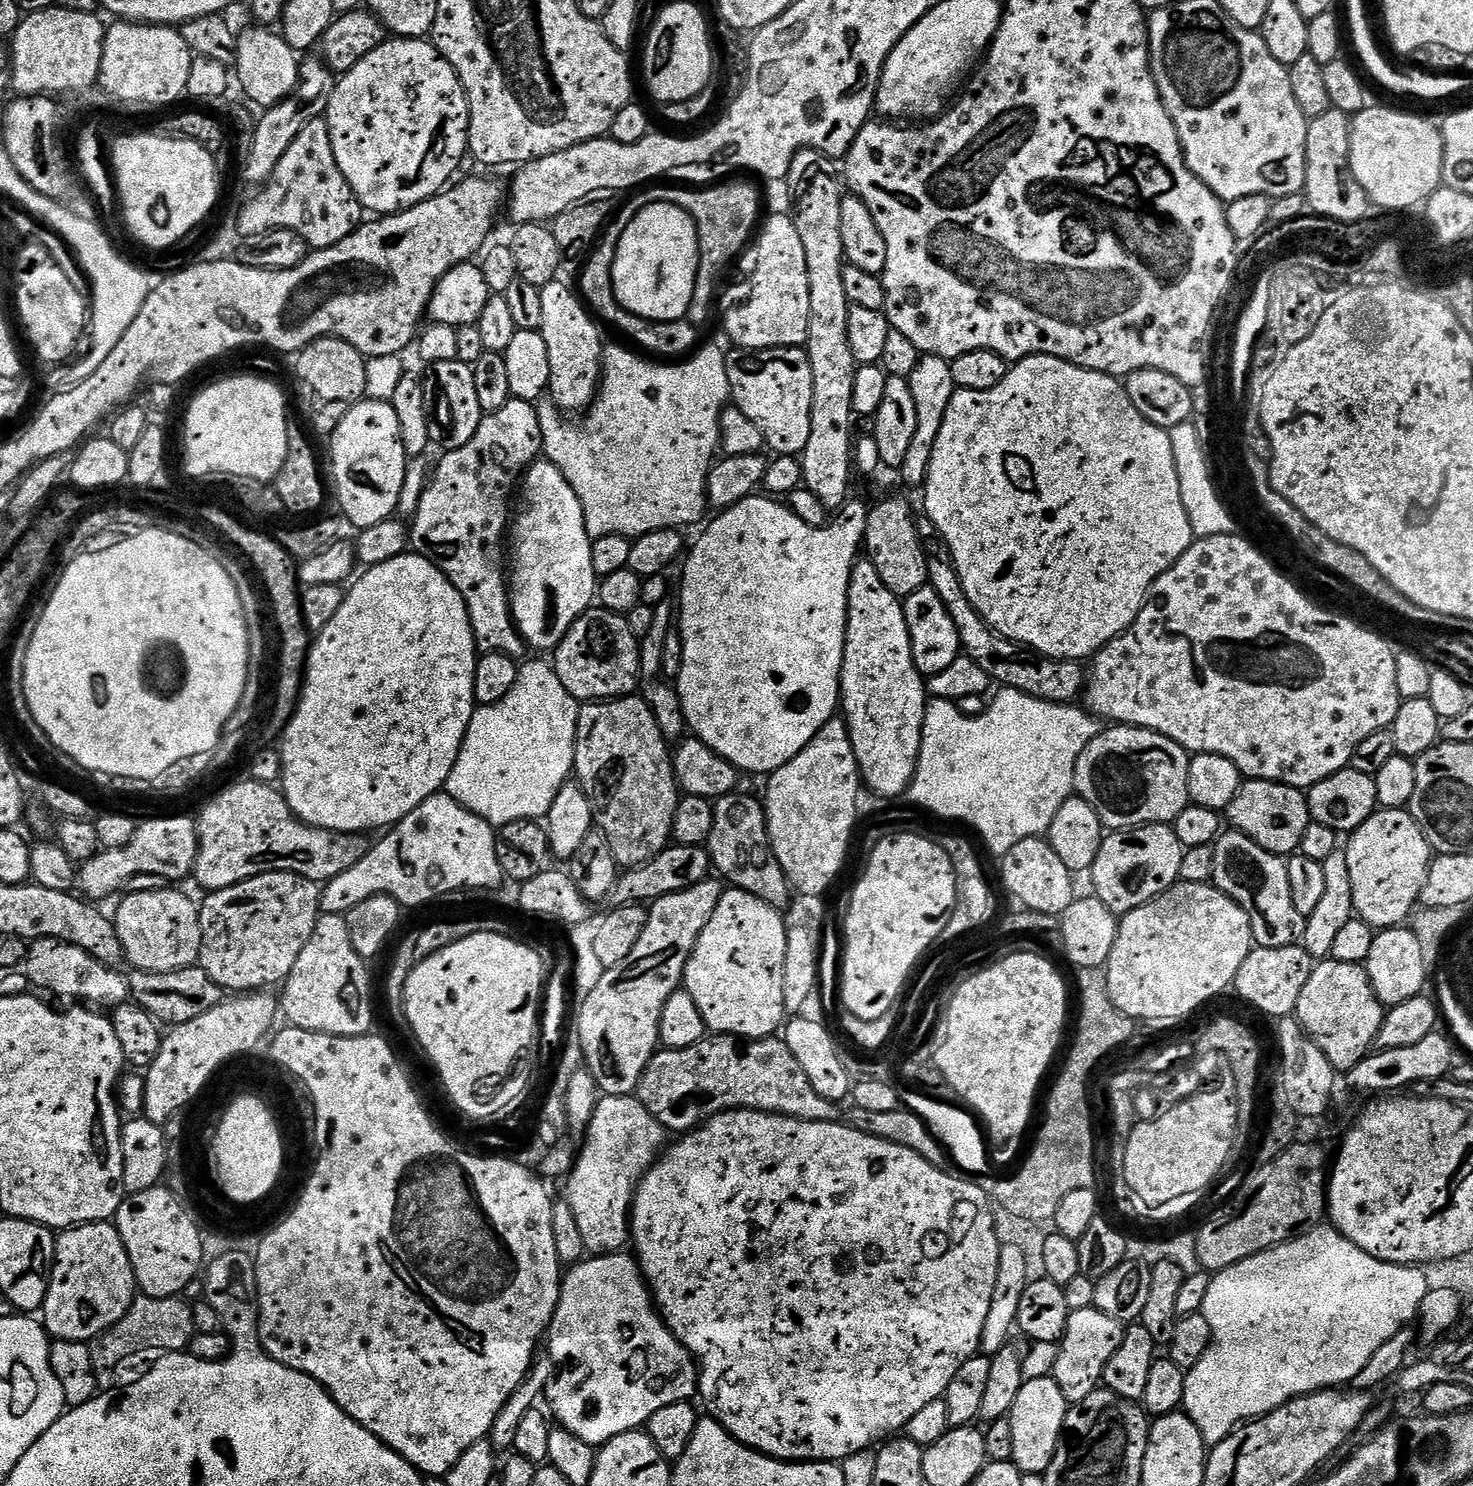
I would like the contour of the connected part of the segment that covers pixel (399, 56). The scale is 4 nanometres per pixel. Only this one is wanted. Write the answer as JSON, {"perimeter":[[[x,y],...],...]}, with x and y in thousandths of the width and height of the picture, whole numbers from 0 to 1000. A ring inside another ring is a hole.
{"perimeter":[[[264,26],[261,28],[259,31],[257,31],[257,34],[254,34],[252,36],[248,36],[248,39],[246,39],[246,42],[243,42],[238,46],[237,48],[233,49],[228,55],[228,59],[226,61],[226,65],[223,67],[223,71],[221,76],[221,80],[223,82],[223,90],[224,90],[224,96],[225,96],[225,100],[227,101],[227,106],[229,109],[229,114],[232,114],[232,117],[235,120],[235,122],[240,128],[240,131],[244,133],[245,138],[248,141],[250,140],[253,142],[253,144],[265,144],[267,143],[274,143],[276,140],[280,140],[282,137],[286,137],[287,135],[291,135],[292,133],[295,132],[297,129],[299,129],[308,120],[307,118],[312,113],[312,110],[314,109],[315,105],[316,108],[316,103],[318,102],[318,81],[319,80],[318,77],[318,65],[315,63],[315,59],[312,55],[312,50],[305,44],[305,42],[303,42],[303,39],[299,35],[296,33],[293,28],[290,26],[287,27],[275,27],[274,26]]]}

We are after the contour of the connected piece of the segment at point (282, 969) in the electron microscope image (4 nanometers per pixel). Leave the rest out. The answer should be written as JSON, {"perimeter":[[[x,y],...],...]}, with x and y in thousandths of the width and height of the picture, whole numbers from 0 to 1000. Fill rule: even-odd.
{"perimeter":[[[179,587],[164,595],[151,598],[147,600],[141,600],[138,608],[135,609],[136,635],[135,651],[143,655],[143,658],[149,665],[158,669],[165,669],[172,666],[179,666],[182,662],[192,663],[196,659],[197,653],[200,653],[200,647],[202,647],[202,642],[210,634],[210,629],[213,629],[213,623],[217,618],[218,596],[214,592],[209,592],[199,587]]]}

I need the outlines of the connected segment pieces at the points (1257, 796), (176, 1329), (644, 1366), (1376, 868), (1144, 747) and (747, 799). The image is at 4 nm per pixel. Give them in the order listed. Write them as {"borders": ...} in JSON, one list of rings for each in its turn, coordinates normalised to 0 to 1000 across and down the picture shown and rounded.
{"borders":[[[[845,524],[842,528],[840,534],[838,534],[838,540],[832,544],[832,552],[837,558],[846,561],[857,572],[862,572],[866,576],[872,577],[878,575],[884,567],[884,561],[887,561],[887,556],[891,554],[888,544],[887,535],[883,531],[876,530],[862,525]]],[[[97,871],[93,871],[87,884],[77,894],[62,902],[62,913],[66,921],[79,921],[84,915],[87,915],[94,910],[124,910],[134,897],[130,881],[131,878],[125,873],[102,873]]],[[[416,844],[414,845],[402,845],[394,849],[393,851],[389,851],[385,854],[380,865],[380,876],[377,880],[377,886],[373,892],[373,900],[375,902],[372,904],[371,912],[374,913],[377,921],[375,922],[375,929],[370,933],[369,941],[372,942],[375,947],[374,952],[377,952],[377,958],[383,961],[390,968],[395,968],[395,970],[403,973],[409,973],[417,968],[420,968],[426,964],[431,964],[437,962],[442,953],[447,952],[449,946],[458,946],[458,943],[464,942],[469,943],[474,937],[474,919],[466,906],[463,904],[453,892],[451,890],[451,886],[448,885],[445,877],[444,873],[440,866],[439,861],[437,861],[437,856],[434,855],[434,850],[428,845]]],[[[937,544],[914,565],[912,573],[916,583],[919,614],[933,626],[952,622],[962,610],[969,583],[974,578],[968,561],[965,561],[958,546],[952,544]]],[[[767,487],[752,489],[735,505],[729,518],[729,533],[743,542],[743,548],[745,548],[750,558],[765,559],[777,555],[796,556],[808,540],[807,511],[807,506],[800,499],[783,491],[769,490]]],[[[502,535],[492,536],[485,539],[485,559],[482,560],[479,569],[481,575],[483,577],[483,583],[487,587],[489,587],[488,589],[496,597],[512,602],[512,604],[523,608],[527,612],[532,612],[532,608],[535,606],[536,596],[521,563],[519,542],[514,536],[513,538],[511,536]]]]}

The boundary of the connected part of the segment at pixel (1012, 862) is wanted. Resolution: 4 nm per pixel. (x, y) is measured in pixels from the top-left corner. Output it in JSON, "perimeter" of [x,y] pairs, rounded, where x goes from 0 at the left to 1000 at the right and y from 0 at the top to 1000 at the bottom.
{"perimeter":[[[703,563],[697,564],[697,567],[691,567],[688,572],[680,577],[679,587],[682,589],[682,598],[690,606],[690,609],[699,614],[707,614],[709,616],[719,618],[731,605],[729,587],[722,582],[721,577],[716,575],[711,565]]]}

